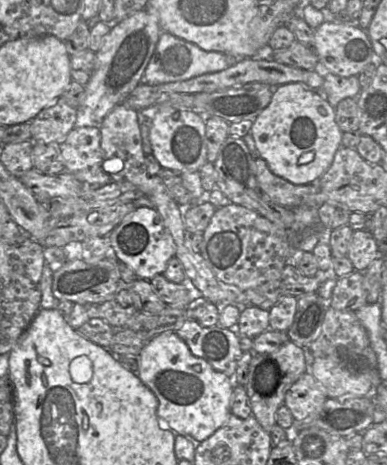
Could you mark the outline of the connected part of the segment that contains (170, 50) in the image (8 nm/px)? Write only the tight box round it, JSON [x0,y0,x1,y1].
[142,32,227,85]

